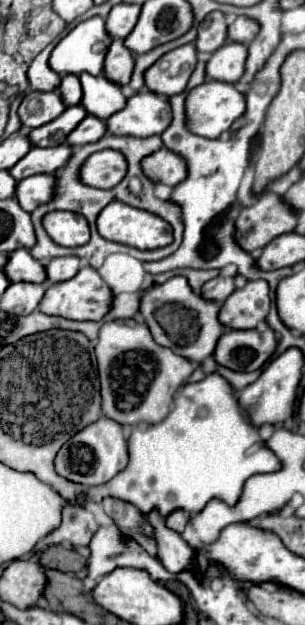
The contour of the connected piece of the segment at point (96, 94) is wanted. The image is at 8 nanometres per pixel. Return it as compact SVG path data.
M79 74L79 80L81 80L81 88L83 88L83 98L81 98L81 106L101 118L101 120L107 120L111 114L119 112L127 98L123 96L121 92L121 86L109 82L103 74L101 76L91 76L91 74Z

